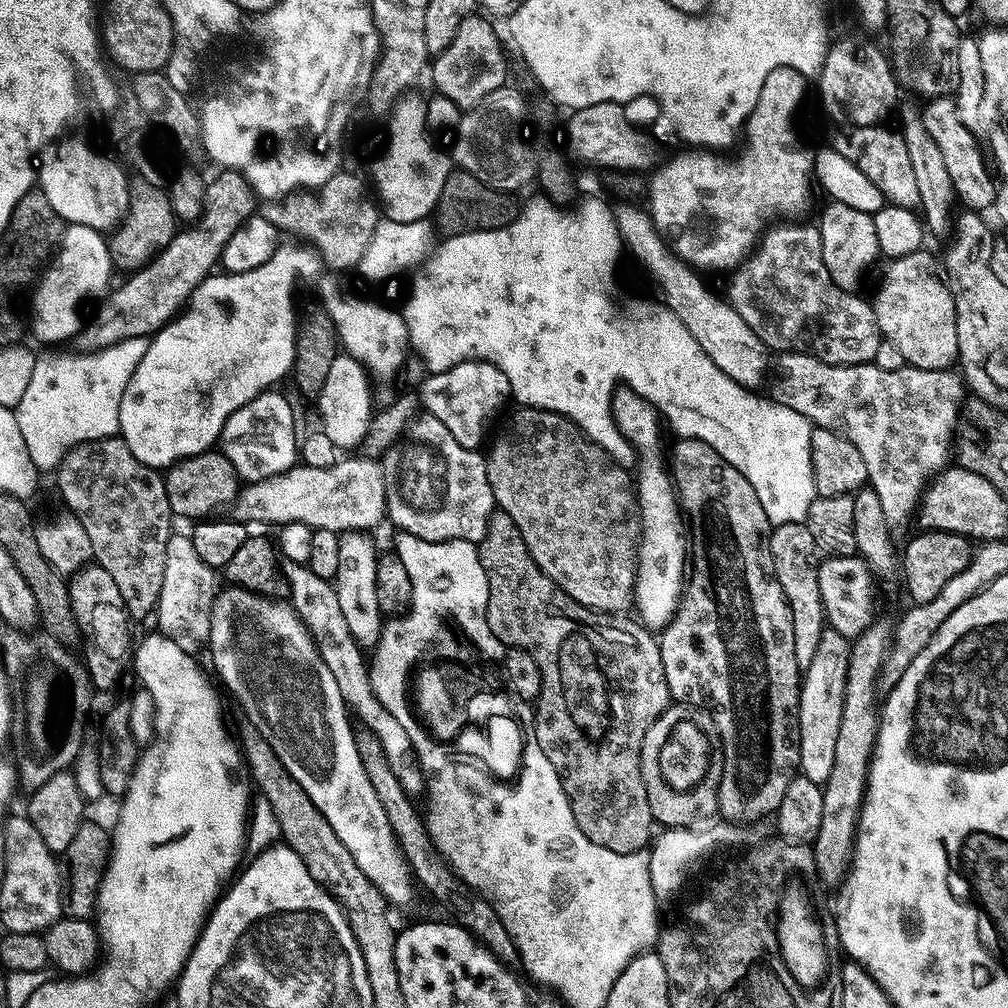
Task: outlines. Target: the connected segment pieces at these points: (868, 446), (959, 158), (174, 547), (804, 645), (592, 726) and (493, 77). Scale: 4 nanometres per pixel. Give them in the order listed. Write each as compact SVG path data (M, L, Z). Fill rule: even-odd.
M793 352L785 355L781 360L784 361L780 364L780 381L776 384L774 399L782 406L790 406L794 410L798 410L798 414L805 416L813 426L818 428L825 428L828 431L839 433L842 428L840 424L849 424L852 429L847 430L846 437L858 448L858 453L861 454L862 460L866 464L866 470L868 471L867 483L878 494L878 498L882 498L882 511L886 513L889 525L896 526L896 524L906 523L911 518L912 511L917 511L918 505L921 503L933 477L949 467L948 455L951 457L954 452L954 433L957 431L958 421L962 416L962 405L966 400L966 385L963 379L952 370L935 372L934 370L913 368L911 366L905 366L898 370L882 370L874 362L867 364L827 364L818 358L807 356L804 352Z
M938 96L929 99L923 105L921 120L926 126L927 133L934 138L935 145L943 155L947 173L950 174L953 190L956 192L956 200L961 205L964 203L968 207L965 209L968 210L991 209L996 203L997 181L992 181L992 176L988 173L988 166L984 162L983 154L980 153L981 141L978 139L977 133L973 129L972 133L964 125L964 120L960 117L960 108L955 102L957 103L952 96Z
M172 534L166 542L165 570L162 577L162 588L154 611L154 620L158 627L159 635L170 638L174 646L182 646L182 650L196 654L199 648L203 649L210 638L210 614L212 613L212 601L218 591L216 584L217 569L206 566L202 557L194 551L194 542L191 535Z
M807 523L775 525L770 552L776 577L782 582L782 594L786 594L786 602L790 602L790 614L794 618L794 658L798 658L798 666L803 670L810 666L810 658L814 658L814 650L818 650L818 638L822 638L826 627L822 594L818 590L821 557Z
M501 510L493 511L490 522L486 526L486 534L479 542L478 551L480 561L482 562L482 570L486 570L486 578L488 579L488 609L486 610L486 618L488 619L490 630L494 637L499 637L502 641L512 640L512 645L523 644L527 646L535 655L536 660L539 660L539 667L544 671L545 692L541 700L538 742L545 748L546 755L552 759L552 764L558 770L558 778L562 782L562 790L568 795L570 810L576 816L579 826L589 836L592 844L605 845L613 850L627 850L649 846L654 832L651 832L648 827L653 827L654 821L652 811L650 810L650 802L646 798L646 786L642 782L642 766L640 765L642 738L646 738L646 730L650 730L650 726L654 726L656 719L667 710L670 703L666 670L662 666L659 639L643 623L637 622L635 619L633 619L634 621L627 620L629 618L627 615L598 612L594 608L587 608L578 602L574 602L574 598L570 598L570 594L563 592L537 566L530 554L530 550L526 550L526 542L522 542L522 534L518 534L518 526L514 526L514 521L509 514ZM564 616L584 616L584 620L564 620Z
M480 14L467 16L454 34L454 42L446 46L440 55L430 64L432 80L436 83L435 91L450 98L462 110L482 102L490 90L505 87L508 76L508 60L504 57L504 48L500 45L500 36L492 29L493 21Z

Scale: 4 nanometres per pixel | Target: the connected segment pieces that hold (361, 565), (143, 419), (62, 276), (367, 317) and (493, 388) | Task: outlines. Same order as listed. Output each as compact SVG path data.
M367 531L341 532L338 535L338 574L334 581L339 609L350 628L350 634L364 650L375 649L380 640L380 630L386 620L378 606L375 590L375 566L378 557L376 544Z
M280 246L271 259L256 269L222 276L209 274L192 292L192 309L181 311L149 339L142 362L138 362L130 382L126 382L120 407L119 435L140 462L167 470L187 456L209 451L219 441L222 426L226 426L226 418L234 410L279 385L276 383L293 371L298 315L292 305L292 287L296 275L308 264L305 249L300 248Z
M68 224L60 237L54 259L43 269L38 283L30 296L30 332L44 344L56 344L59 340L71 341L82 327L80 320L80 303L91 296L99 297L110 288L108 279L112 276L114 261L108 251L108 240L101 229Z
M335 271L324 272L318 280L318 290L323 302L321 305L334 324L341 347L347 355L363 365L375 381L378 379L388 382L394 379L410 348L408 327L403 315L397 309L390 310L376 302L349 296Z
M483 360L464 361L446 372L425 375L417 396L421 407L454 435L464 449L478 450L485 440L496 416L511 397L512 387L502 370Z

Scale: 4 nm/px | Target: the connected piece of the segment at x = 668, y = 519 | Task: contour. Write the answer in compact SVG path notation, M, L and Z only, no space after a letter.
M620 386L612 393L612 420L640 459L640 465L634 469L640 518L634 608L640 611L639 619L649 629L660 630L672 620L681 606L682 593L686 588L686 569L690 564L690 536L684 533L686 520L682 515L672 473L666 467L666 448L664 452L660 445L661 413L656 411L653 404L644 401L633 388Z

